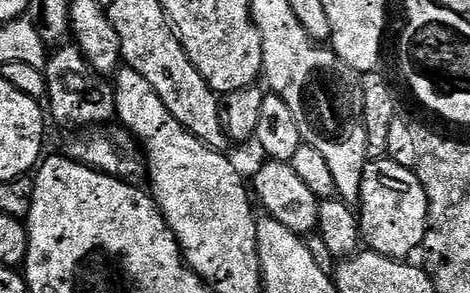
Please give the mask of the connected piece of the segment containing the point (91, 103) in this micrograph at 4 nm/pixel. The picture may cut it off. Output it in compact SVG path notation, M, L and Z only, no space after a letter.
M59 46L48 55L45 65L47 94L45 108L59 124L68 124L71 130L86 130L103 126L116 119L115 89L110 79L91 69L91 64L80 54L78 47Z

